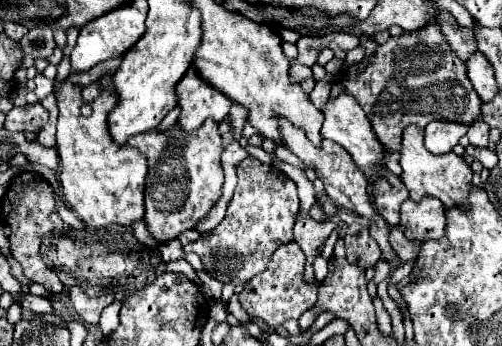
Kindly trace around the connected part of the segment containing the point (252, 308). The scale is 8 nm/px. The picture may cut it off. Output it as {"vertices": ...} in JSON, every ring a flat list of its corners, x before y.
{"vertices":[[295,241,285,243,275,251,275,255,271,255,267,269,245,283,245,289,239,293,241,307,249,315,263,319,273,329,279,329,289,319,299,319,317,301,317,289,309,287,303,281,303,267,305,267,305,255,301,247]]}

